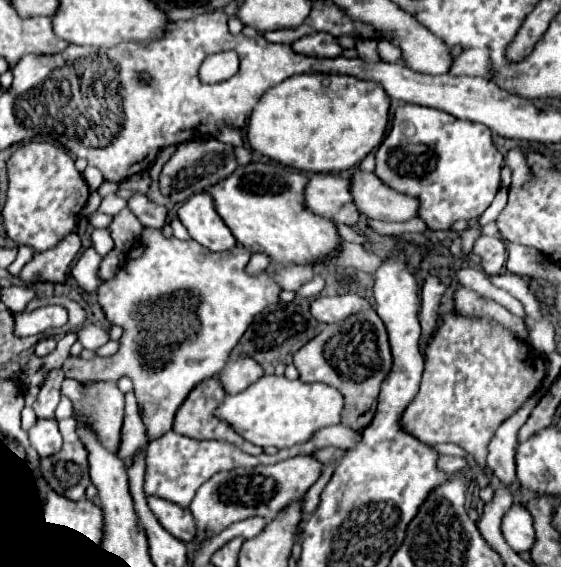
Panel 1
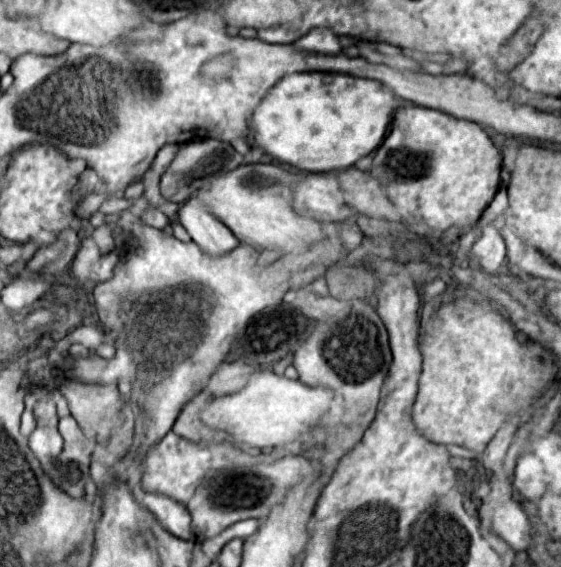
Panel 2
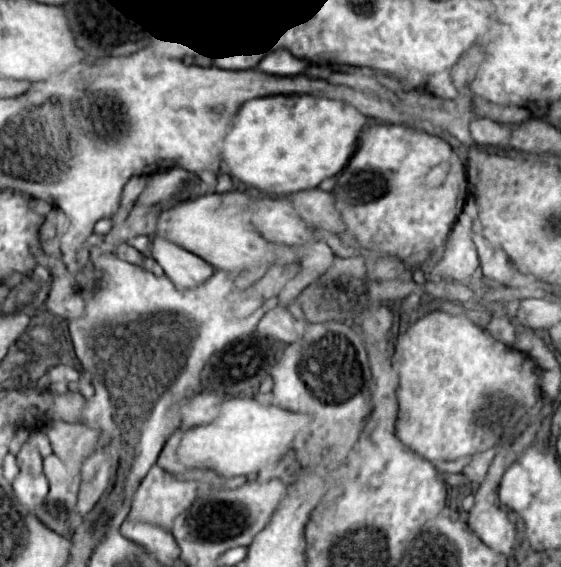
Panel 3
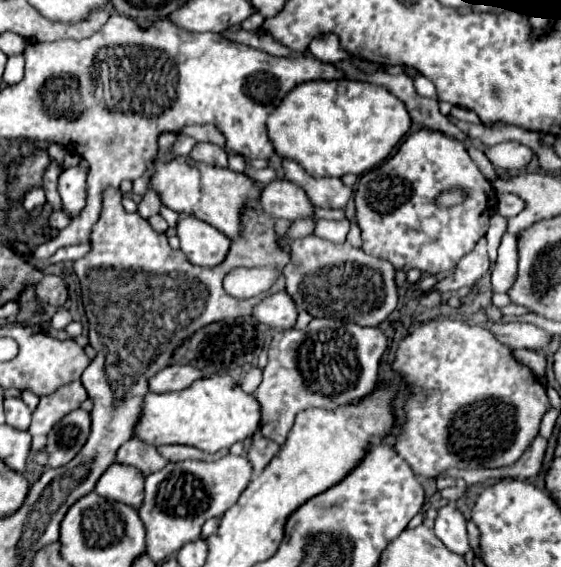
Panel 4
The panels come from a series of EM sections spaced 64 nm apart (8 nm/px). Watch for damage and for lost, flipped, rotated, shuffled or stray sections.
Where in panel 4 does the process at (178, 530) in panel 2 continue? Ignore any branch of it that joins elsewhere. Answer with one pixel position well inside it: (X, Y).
(124, 484)

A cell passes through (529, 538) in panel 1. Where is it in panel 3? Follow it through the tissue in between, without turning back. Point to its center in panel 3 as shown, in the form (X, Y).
(492, 525)

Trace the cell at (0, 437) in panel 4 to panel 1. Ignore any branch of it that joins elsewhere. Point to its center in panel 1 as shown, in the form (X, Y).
(45, 437)

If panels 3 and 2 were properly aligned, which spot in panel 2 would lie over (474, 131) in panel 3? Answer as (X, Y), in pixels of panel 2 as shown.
(511, 119)

